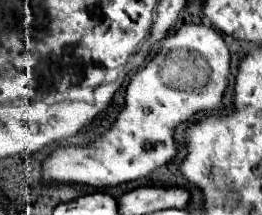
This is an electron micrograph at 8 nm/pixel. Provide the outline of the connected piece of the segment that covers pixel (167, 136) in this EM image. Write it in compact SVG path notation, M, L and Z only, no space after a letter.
M182 24L174 34L170 34L168 38L166 38L166 42L164 44L160 44L158 48L162 48L162 50L156 50L156 52L152 52L150 54L150 60L148 60L148 64L144 66L144 68L140 68L132 78L130 78L130 82L128 82L128 88L126 88L126 100L124 100L124 108L122 108L122 112L118 114L118 118L116 118L116 122L112 124L112 128L108 128L102 136L98 136L96 140L92 140L92 142L88 142L88 144L84 144L84 146L60 146L60 148L56 148L44 162L42 162L42 184L82 184L82 186L88 186L88 188L108 188L108 186L118 186L118 184L124 184L124 182L132 182L132 180L138 180L138 178L142 178L142 176L146 176L146 174L150 174L152 170L156 170L158 166L162 166L162 164L166 164L166 162L170 162L170 160L174 160L174 156L176 156L176 144L174 144L174 128L178 126L178 124L184 124L184 122L188 122L196 112L210 112L210 110L216 110L216 108L220 108L222 106L222 94L226 92L226 86L228 86L228 74L230 74L230 52L228 52L228 46L226 46L226 42L224 42L224 38L214 30L214 28L208 28L208 26L202 26L202 24Z

